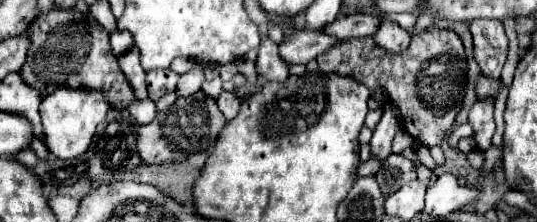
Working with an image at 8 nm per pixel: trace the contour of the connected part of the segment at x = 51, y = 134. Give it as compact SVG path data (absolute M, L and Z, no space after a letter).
M59 87L51 95L47 95L41 103L41 121L43 121L43 135L49 151L59 159L73 159L87 151L95 129L99 123L105 121L105 115L109 111L107 95L101 89L71 89L71 87Z

